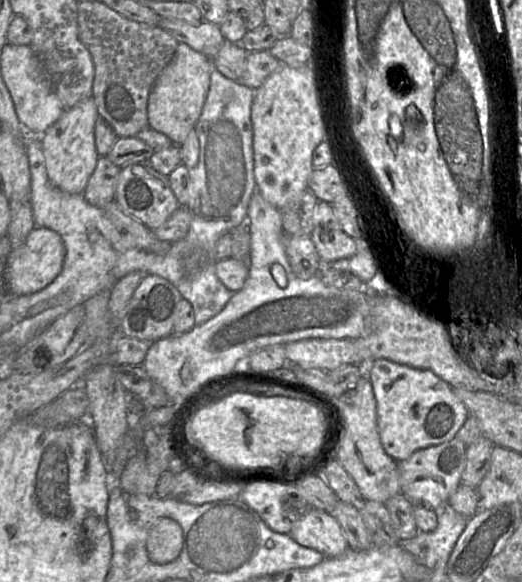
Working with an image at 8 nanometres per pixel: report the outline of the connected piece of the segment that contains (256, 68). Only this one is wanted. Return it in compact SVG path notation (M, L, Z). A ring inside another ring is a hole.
M268 50L248 52L246 70L243 76L235 82L255 90L263 84L269 75L281 66L281 62L273 57Z

